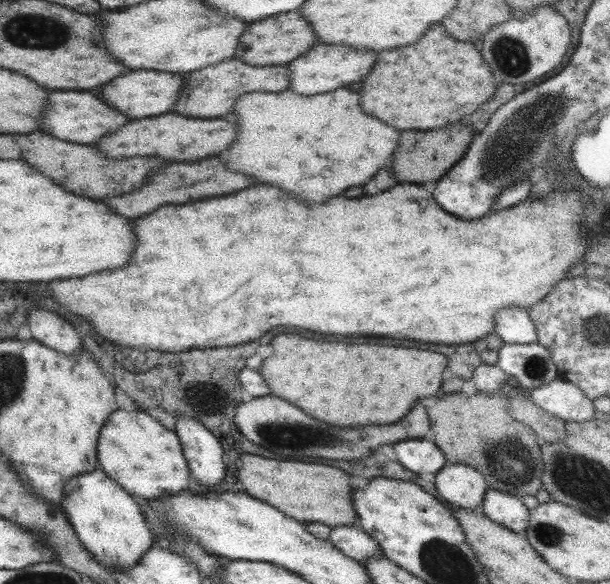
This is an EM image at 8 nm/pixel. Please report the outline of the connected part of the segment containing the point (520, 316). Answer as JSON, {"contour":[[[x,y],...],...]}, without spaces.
{"contour":[[[505,308],[495,314],[494,332],[501,338],[503,344],[530,344],[537,341],[536,331],[533,322],[529,319],[528,309],[523,308]]]}

